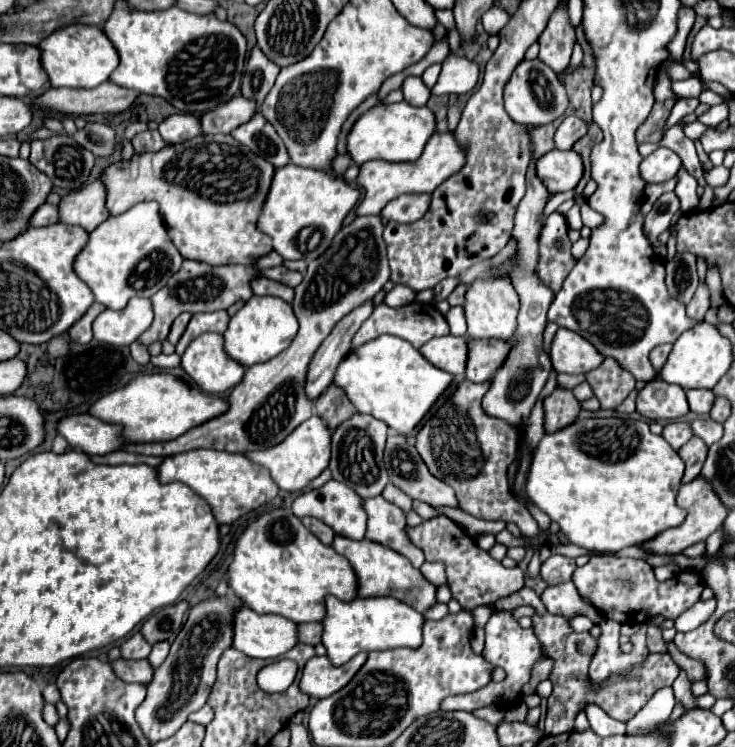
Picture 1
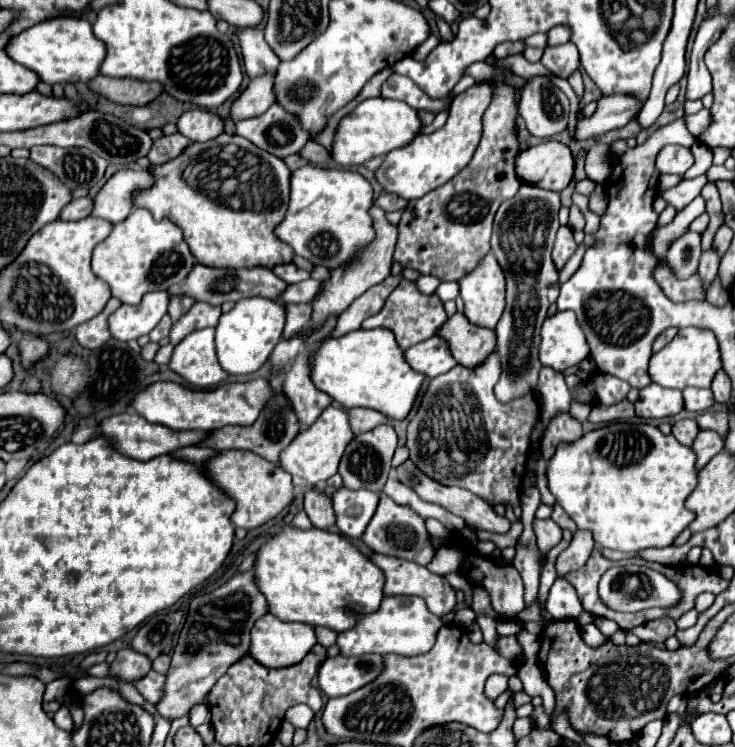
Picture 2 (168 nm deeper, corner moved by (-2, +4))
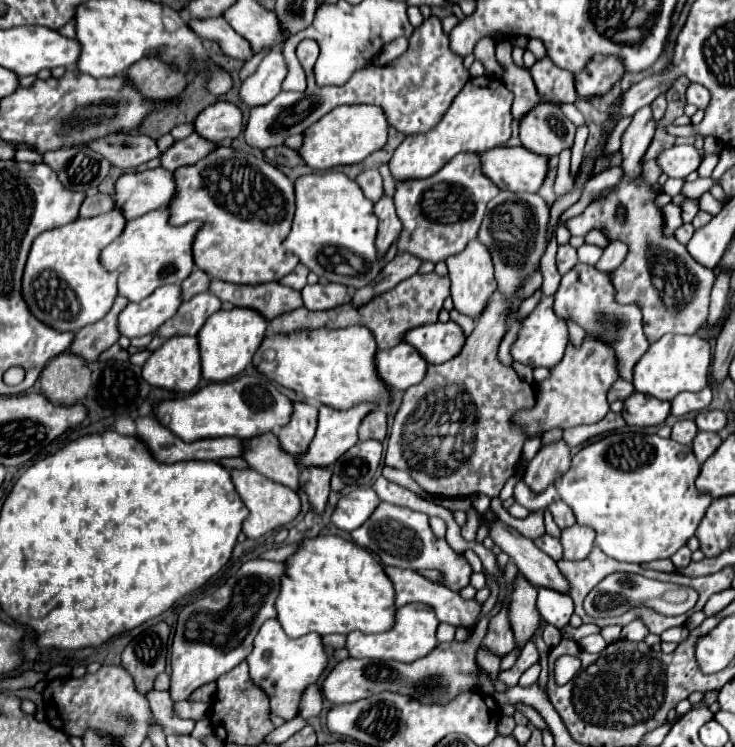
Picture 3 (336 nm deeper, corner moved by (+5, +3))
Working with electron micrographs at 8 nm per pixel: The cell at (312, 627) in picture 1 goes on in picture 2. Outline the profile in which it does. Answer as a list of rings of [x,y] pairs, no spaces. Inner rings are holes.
[[[316,626],[314,632],[316,632],[316,638],[318,638],[318,644],[322,644],[322,646],[326,646],[326,648],[332,646],[332,644],[336,644],[336,636],[338,636],[336,630],[324,628],[324,626]]]

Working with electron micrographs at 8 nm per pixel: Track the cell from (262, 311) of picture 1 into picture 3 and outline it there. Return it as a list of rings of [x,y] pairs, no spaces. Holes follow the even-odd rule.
[[[233,307],[231,311],[217,311],[213,317],[209,317],[197,333],[203,379],[221,383],[237,377],[251,363],[257,347],[265,337],[265,331],[265,319],[261,319],[261,315],[253,315],[253,311],[241,311],[241,307]]]

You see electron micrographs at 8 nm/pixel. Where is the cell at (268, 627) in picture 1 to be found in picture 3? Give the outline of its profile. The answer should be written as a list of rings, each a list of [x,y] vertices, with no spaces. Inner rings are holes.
[[[269,619],[263,623],[255,637],[255,647],[247,657],[253,683],[267,693],[271,711],[283,719],[293,719],[299,713],[299,701],[305,689],[319,681],[327,663],[329,659],[321,635],[309,633],[299,639],[291,639],[285,635],[277,619]]]

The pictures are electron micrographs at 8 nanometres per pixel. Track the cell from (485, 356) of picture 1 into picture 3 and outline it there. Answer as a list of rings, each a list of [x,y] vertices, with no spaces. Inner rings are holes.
[[[447,321],[413,327],[403,335],[403,341],[415,347],[427,363],[445,363],[447,359],[453,359],[457,351],[461,351],[465,335],[459,325]]]

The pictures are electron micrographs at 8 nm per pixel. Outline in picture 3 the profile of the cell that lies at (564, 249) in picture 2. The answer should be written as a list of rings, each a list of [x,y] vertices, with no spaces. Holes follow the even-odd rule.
[[[561,245],[559,251],[557,251],[557,267],[559,267],[559,273],[565,275],[575,265],[577,265],[577,251],[571,245]]]

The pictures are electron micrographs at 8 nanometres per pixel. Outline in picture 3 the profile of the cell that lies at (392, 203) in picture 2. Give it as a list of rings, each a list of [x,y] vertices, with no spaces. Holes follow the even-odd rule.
[[[369,169],[369,171],[363,171],[361,175],[355,177],[355,181],[361,185],[363,193],[367,199],[371,199],[373,203],[383,195],[383,179],[379,175],[377,169]]]

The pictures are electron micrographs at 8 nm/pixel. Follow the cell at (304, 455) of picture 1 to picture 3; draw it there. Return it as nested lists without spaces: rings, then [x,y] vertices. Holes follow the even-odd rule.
[[[359,403],[351,409],[339,411],[323,405],[319,409],[319,427],[315,439],[309,445],[305,459],[301,459],[301,467],[333,465],[345,451],[349,451],[359,441],[359,425],[365,415],[369,415],[375,407],[375,403]]]

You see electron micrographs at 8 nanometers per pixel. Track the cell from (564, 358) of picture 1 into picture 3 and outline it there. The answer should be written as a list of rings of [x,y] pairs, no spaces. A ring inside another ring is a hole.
[[[541,297],[541,301],[535,305],[535,309],[525,317],[525,323],[521,325],[521,331],[517,333],[515,343],[511,345],[511,357],[517,363],[529,365],[529,367],[555,367],[561,361],[561,355],[565,353],[569,335],[567,335],[567,323],[565,319],[557,317],[553,311],[553,297]]]

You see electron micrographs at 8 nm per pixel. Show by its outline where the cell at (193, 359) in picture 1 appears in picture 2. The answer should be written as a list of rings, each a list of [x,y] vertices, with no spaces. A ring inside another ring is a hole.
[[[204,328],[188,334],[172,354],[168,364],[186,382],[198,388],[218,386],[228,378],[228,372],[218,364],[214,346],[214,328]]]

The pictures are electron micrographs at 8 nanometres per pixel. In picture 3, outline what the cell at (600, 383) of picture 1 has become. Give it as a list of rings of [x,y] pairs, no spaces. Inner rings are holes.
[[[619,379],[619,381],[613,383],[613,387],[609,389],[607,401],[609,401],[609,403],[613,403],[613,401],[625,401],[633,391],[635,391],[635,389],[633,389],[633,383],[629,383],[629,381],[625,381],[625,379]]]

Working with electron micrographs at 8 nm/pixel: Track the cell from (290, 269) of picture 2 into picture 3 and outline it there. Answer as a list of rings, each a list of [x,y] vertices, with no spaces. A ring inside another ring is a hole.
[[[297,265],[295,267],[295,271],[291,273],[291,275],[287,275],[281,283],[283,285],[287,285],[287,287],[291,287],[291,289],[297,289],[297,291],[301,291],[305,285],[307,285],[307,273],[309,273],[309,269],[305,267],[305,265]]]

